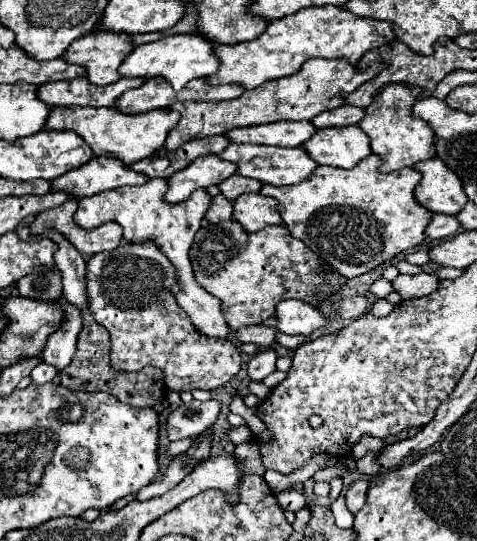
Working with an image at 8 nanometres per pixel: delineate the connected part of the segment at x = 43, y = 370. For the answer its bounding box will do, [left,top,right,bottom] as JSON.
[32,364,58,384]

